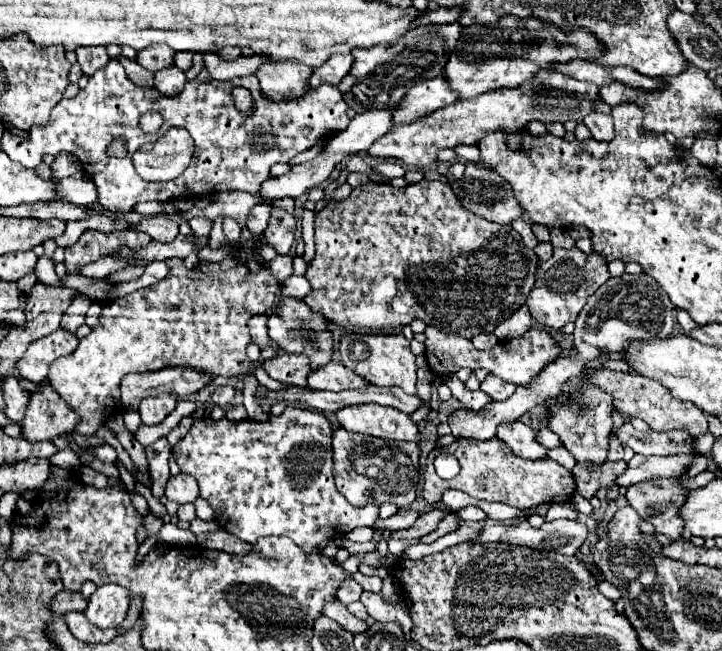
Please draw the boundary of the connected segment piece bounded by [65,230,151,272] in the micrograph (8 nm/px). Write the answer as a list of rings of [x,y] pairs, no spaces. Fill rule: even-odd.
[[[85,230],[75,246],[65,248],[65,266],[67,272],[79,272],[83,264],[95,262],[99,256],[113,254],[123,246],[135,252],[145,248],[147,242],[151,242],[151,236],[135,230],[115,230],[109,234],[99,230]]]

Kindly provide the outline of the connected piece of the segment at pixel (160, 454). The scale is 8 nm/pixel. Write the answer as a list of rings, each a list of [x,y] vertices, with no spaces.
[[[159,438],[157,442],[153,442],[151,446],[145,448],[147,454],[147,462],[149,462],[149,470],[151,470],[151,478],[153,484],[151,488],[155,490],[153,496],[161,498],[163,496],[163,486],[169,480],[169,456],[171,456],[171,444],[165,438]]]

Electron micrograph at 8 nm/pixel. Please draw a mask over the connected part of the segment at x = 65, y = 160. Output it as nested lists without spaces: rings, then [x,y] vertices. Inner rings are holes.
[[[65,152],[59,154],[55,158],[55,164],[51,164],[51,170],[53,170],[53,178],[65,178],[75,174],[75,156]]]

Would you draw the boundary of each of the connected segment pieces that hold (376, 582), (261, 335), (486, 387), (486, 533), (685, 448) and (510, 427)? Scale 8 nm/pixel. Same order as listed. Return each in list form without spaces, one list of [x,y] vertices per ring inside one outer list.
[[[355,572],[353,578],[355,578],[365,590],[369,590],[369,592],[381,592],[381,578],[367,578],[367,576],[363,576],[361,572]]]
[[[255,315],[252,316],[248,322],[251,340],[259,346],[261,356],[263,356],[265,360],[267,360],[267,358],[271,358],[271,356],[275,354],[273,346],[271,346],[271,344],[269,344],[269,340],[267,340],[267,319],[266,315]]]
[[[487,374],[487,378],[481,382],[481,390],[487,392],[493,400],[507,400],[511,392],[515,392],[515,388],[515,384],[509,384],[495,374]]]
[[[521,520],[517,526],[505,526],[505,524],[483,526],[475,542],[519,544],[537,550],[557,550],[565,556],[573,556],[581,548],[585,538],[587,528],[579,520],[553,520],[545,522],[539,528],[533,528],[527,520]]]
[[[627,420],[623,426],[613,428],[613,434],[623,446],[633,448],[637,454],[645,456],[667,456],[693,452],[693,438],[685,432],[637,432]]]
[[[515,420],[515,422],[503,422],[497,428],[497,436],[521,458],[527,460],[539,460],[545,458],[549,448],[541,446],[537,442],[537,430],[533,430],[531,426]]]

